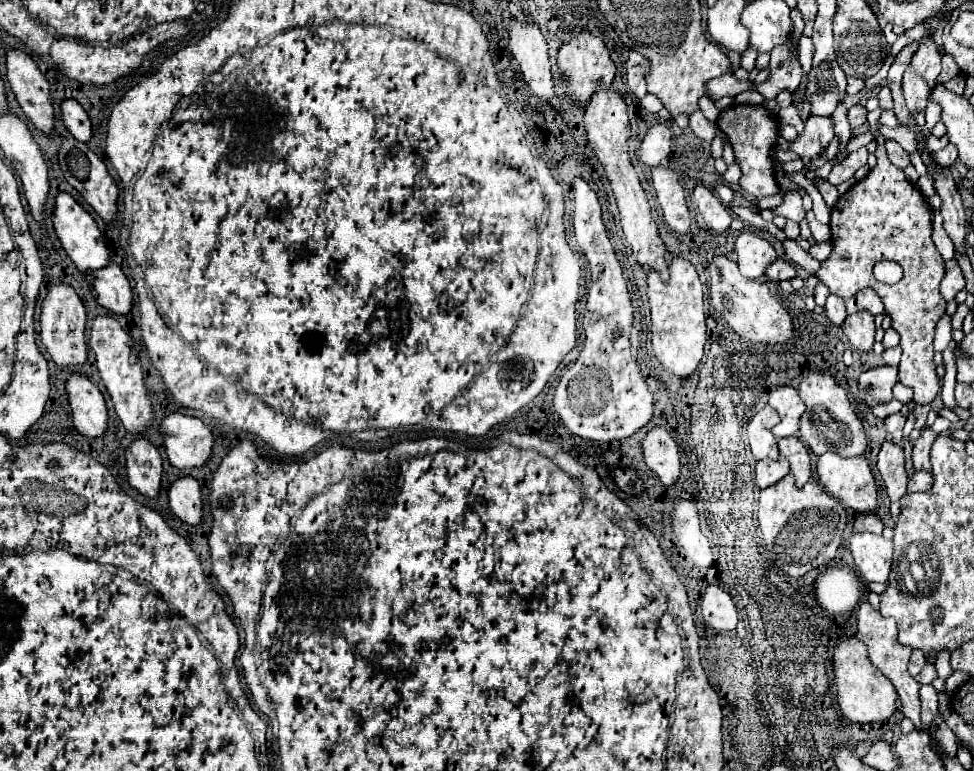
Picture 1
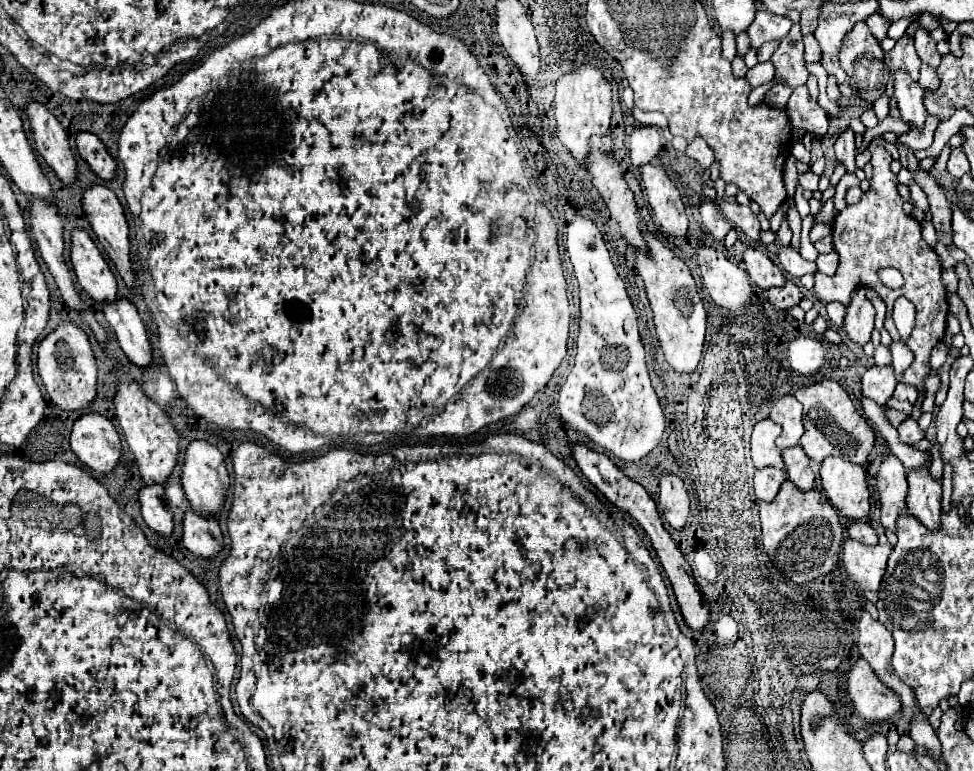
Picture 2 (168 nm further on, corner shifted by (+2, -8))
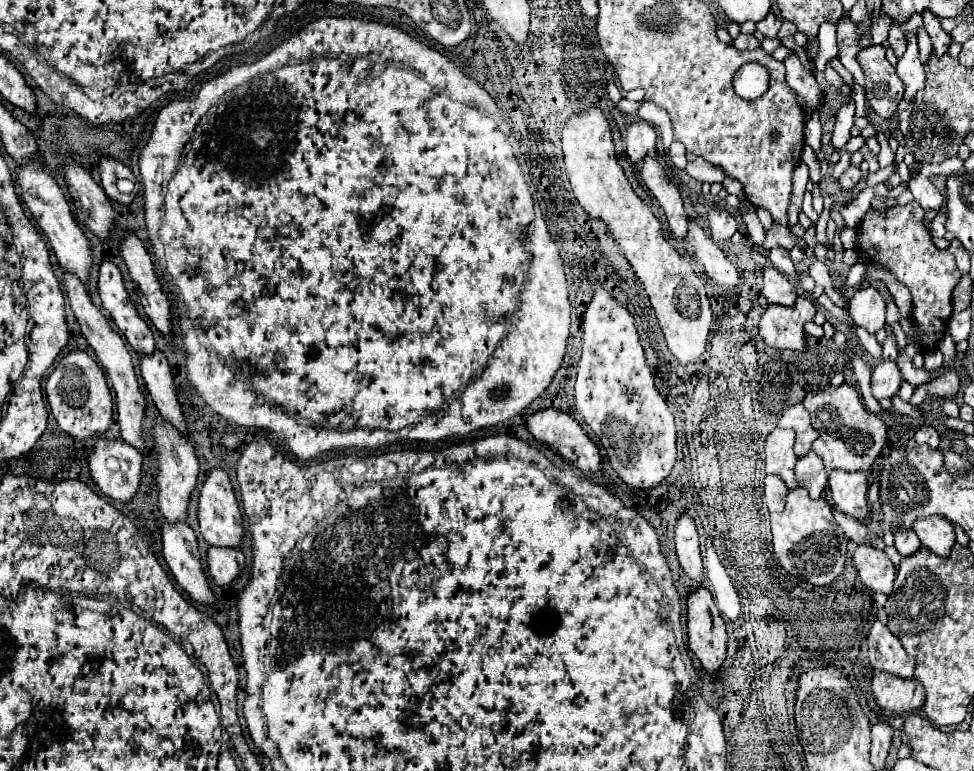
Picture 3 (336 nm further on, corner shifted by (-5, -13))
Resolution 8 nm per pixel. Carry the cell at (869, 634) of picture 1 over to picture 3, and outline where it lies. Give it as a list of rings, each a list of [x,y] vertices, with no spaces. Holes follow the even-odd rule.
[[[878,620],[874,622],[868,634],[868,650],[870,650],[870,666],[874,670],[884,670],[900,678],[912,678],[914,674],[912,656],[906,654],[900,640]]]

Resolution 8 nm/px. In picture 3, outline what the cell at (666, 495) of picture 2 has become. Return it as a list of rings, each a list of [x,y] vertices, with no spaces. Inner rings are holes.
[[[680,516],[676,524],[676,556],[680,560],[682,570],[690,580],[694,580],[694,586],[702,586],[706,580],[704,576],[704,566],[702,566],[702,556],[698,548],[698,534],[696,526],[690,516]]]

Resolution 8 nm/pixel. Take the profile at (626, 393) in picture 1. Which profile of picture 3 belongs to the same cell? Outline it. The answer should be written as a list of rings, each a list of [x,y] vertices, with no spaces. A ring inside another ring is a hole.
[[[598,282],[592,284],[594,298],[586,308],[582,321],[582,354],[576,375],[576,410],[584,416],[586,424],[598,436],[606,456],[624,484],[630,488],[650,492],[656,488],[674,468],[678,459],[676,448],[676,424],[664,398],[654,388],[654,378],[646,366],[644,350],[638,342],[638,332],[634,328],[634,318],[622,308],[608,290]]]

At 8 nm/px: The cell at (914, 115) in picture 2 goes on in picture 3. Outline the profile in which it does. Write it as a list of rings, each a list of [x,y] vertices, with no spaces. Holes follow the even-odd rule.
[[[904,34],[906,36],[906,52],[904,56],[898,60],[896,64],[896,72],[900,76],[900,80],[906,86],[906,94],[904,94],[904,102],[908,104],[908,100],[924,88],[924,66],[920,62],[918,56],[918,44],[916,44],[916,36],[914,34]]]

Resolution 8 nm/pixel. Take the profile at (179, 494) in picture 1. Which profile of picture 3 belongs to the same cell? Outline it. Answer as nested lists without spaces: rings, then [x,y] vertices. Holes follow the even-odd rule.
[[[208,548],[208,568],[214,582],[222,588],[232,586],[232,582],[244,572],[244,554],[240,550]]]

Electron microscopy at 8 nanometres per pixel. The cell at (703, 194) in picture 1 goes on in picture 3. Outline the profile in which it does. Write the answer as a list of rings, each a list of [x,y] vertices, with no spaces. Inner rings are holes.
[[[710,210],[708,228],[710,228],[712,238],[716,242],[720,242],[720,240],[732,238],[732,234],[738,230],[738,224],[736,224],[736,218],[730,212],[726,212],[726,210]]]

